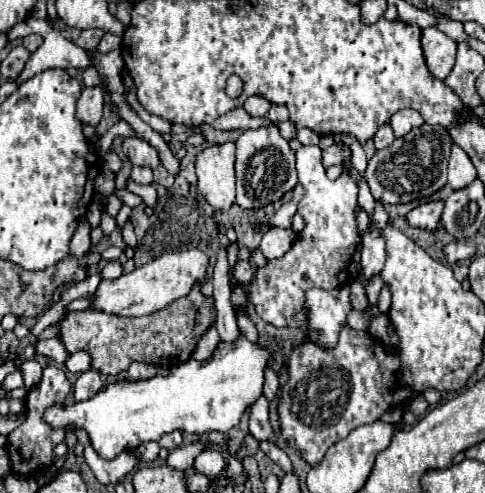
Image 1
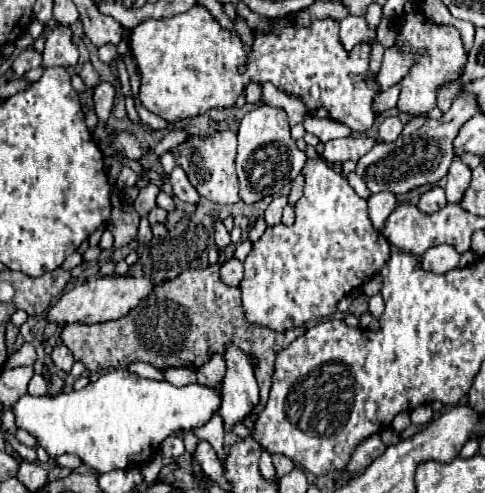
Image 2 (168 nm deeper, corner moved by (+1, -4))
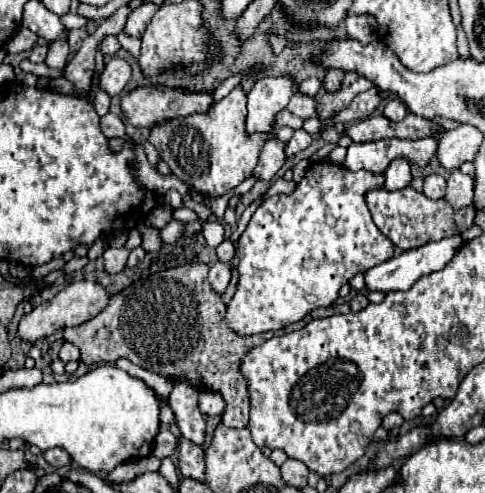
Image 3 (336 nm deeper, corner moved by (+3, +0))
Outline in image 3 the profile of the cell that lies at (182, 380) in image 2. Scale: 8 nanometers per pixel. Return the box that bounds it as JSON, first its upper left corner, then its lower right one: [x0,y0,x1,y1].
[167,381,205,445]

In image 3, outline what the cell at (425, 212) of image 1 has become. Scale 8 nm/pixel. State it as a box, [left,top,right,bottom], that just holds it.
[423,175,445,199]

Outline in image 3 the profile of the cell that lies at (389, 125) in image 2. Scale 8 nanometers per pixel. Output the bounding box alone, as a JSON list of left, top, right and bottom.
[383,97,407,121]

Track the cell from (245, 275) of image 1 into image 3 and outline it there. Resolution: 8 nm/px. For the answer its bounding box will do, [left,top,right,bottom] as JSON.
[207,261,231,293]

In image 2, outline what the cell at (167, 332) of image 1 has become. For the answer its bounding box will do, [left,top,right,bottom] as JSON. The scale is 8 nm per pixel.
[61,265,305,427]

